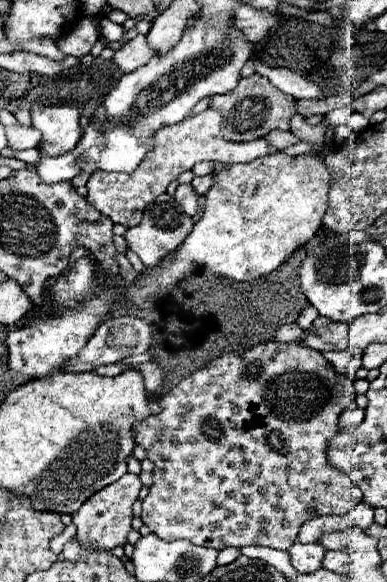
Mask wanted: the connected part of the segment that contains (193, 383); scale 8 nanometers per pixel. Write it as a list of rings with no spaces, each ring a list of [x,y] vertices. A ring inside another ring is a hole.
[[[265,342],[257,344],[239,352],[227,352],[225,356],[217,356],[213,362],[203,366],[201,370],[193,372],[191,378],[183,378],[171,392],[167,392],[161,400],[161,414],[149,416],[143,422],[137,422],[133,426],[135,430],[135,442],[141,444],[147,450],[147,458],[155,464],[153,470],[153,486],[149,488],[149,494],[143,500],[143,512],[141,520],[145,526],[151,528],[153,534],[157,534],[163,540],[177,540],[187,538],[193,544],[209,546],[223,550],[227,546],[267,546],[277,550],[289,550],[297,538],[297,532],[305,520],[311,520],[315,516],[325,514],[347,514],[351,512],[363,498],[363,492],[351,482],[349,476],[343,472],[337,472],[327,464],[327,442],[339,432],[337,416],[343,408],[355,406],[355,388],[353,382],[347,376],[341,376],[333,370],[333,366],[323,358],[321,352],[303,346],[303,344],[281,344],[281,342]]]

